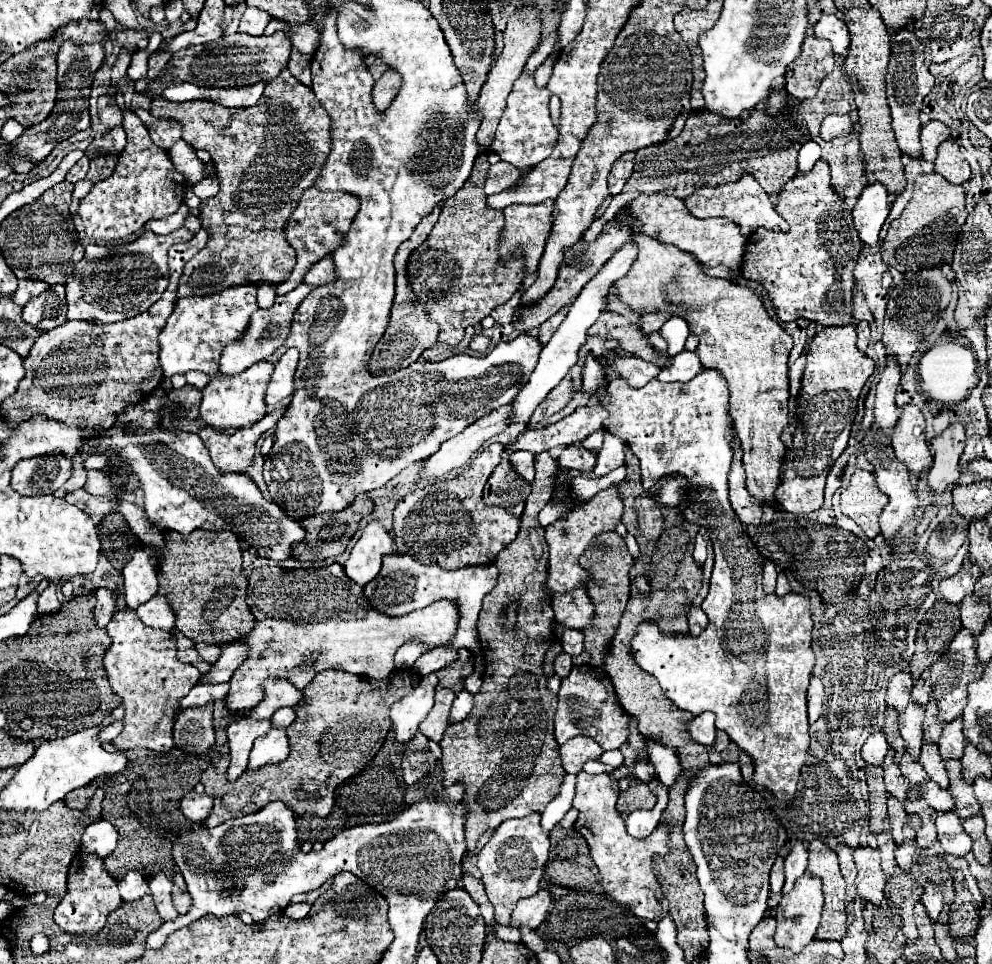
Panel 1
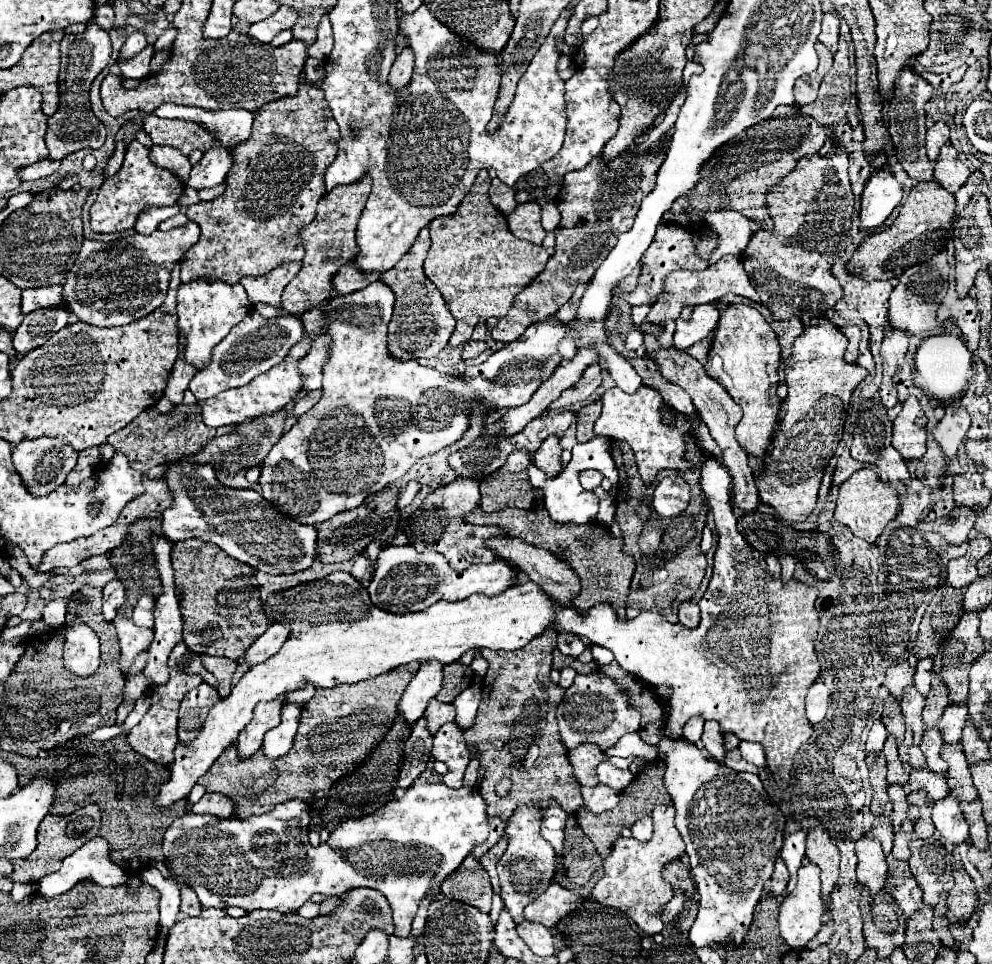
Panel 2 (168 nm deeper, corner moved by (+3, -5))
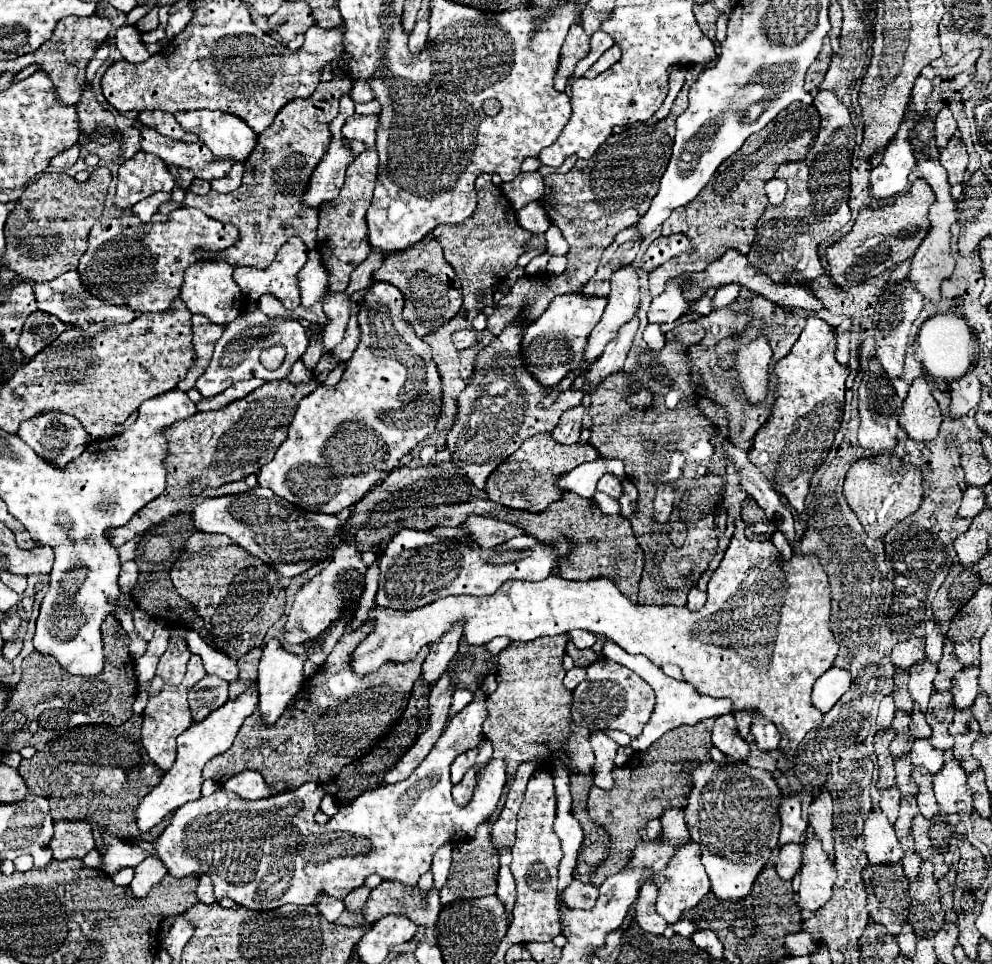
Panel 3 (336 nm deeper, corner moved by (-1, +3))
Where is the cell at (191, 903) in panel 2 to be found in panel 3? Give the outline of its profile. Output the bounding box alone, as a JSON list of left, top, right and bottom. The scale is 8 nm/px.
[195,874,215,904]

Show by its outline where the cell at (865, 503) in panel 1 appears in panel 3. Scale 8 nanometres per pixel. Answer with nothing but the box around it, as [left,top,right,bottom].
[843,454,923,538]

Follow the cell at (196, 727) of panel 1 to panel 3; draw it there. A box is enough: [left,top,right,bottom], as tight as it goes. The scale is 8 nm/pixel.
[191,676,227,722]

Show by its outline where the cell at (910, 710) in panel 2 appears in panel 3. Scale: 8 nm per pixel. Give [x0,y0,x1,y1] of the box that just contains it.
[909,660,937,714]

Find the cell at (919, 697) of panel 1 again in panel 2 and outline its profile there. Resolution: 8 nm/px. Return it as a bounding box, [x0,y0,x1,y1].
[915,658,933,694]

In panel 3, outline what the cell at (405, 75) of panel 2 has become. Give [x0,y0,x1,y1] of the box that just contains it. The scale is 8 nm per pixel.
[409,18,429,56]

